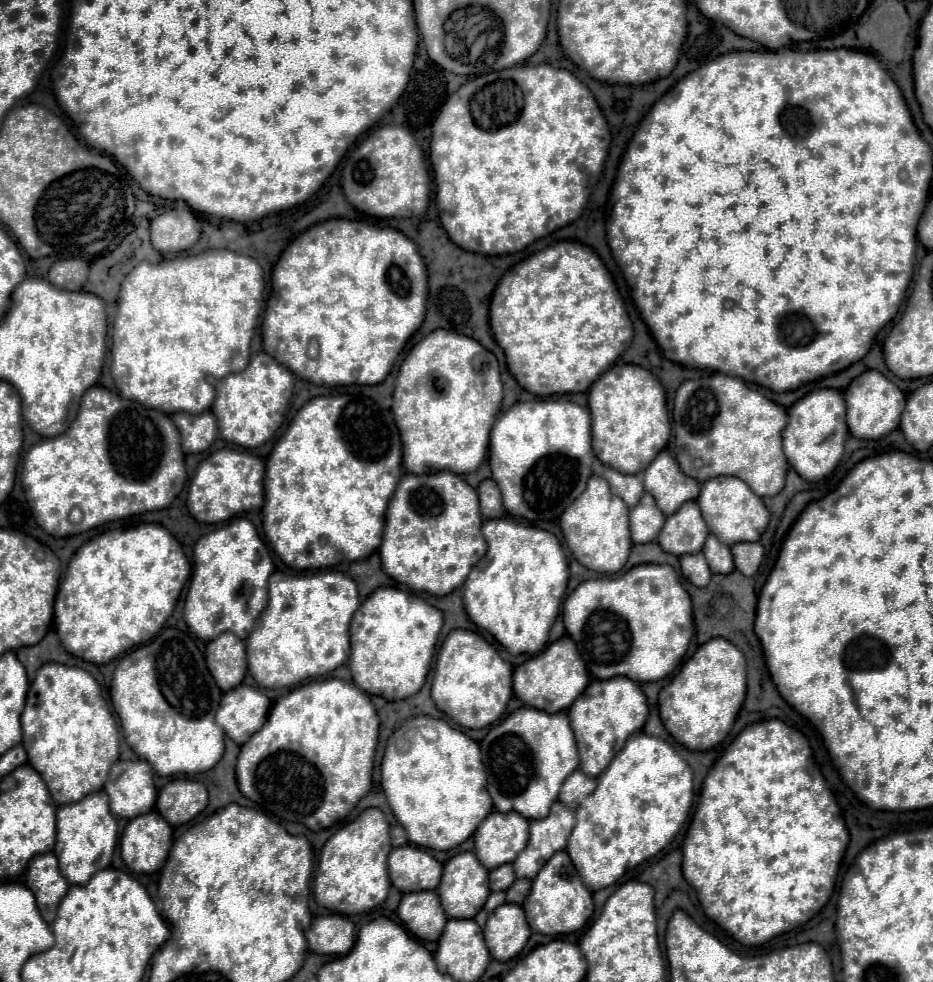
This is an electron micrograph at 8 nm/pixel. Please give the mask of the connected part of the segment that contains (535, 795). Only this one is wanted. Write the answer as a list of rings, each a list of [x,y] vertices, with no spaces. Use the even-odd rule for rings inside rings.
[[[520,708],[496,724],[480,742],[482,762],[486,764],[488,792],[500,812],[518,812],[526,820],[544,818],[558,798],[564,778],[578,768],[576,740],[568,726],[568,714],[548,714],[536,708]]]

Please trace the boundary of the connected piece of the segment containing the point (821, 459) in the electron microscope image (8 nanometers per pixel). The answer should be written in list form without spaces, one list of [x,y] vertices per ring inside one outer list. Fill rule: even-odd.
[[[830,388],[814,390],[806,398],[798,400],[792,408],[788,408],[788,416],[790,420],[786,430],[782,432],[782,438],[784,454],[790,467],[806,482],[820,482],[828,478],[844,454],[844,444],[848,437],[846,406],[842,392]]]

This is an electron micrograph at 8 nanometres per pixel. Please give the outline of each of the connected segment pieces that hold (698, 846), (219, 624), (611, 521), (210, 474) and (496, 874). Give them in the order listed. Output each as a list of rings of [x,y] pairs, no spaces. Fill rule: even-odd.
[[[772,718],[746,726],[708,772],[682,844],[682,872],[696,888],[710,920],[738,942],[758,946],[798,928],[826,906],[849,840],[840,808],[812,758],[806,736]]]
[[[234,518],[232,522],[224,524],[222,528],[204,534],[194,546],[194,572],[186,594],[184,604],[184,620],[200,640],[210,642],[218,638],[222,632],[234,632],[238,638],[246,640],[248,634],[254,630],[264,606],[268,604],[268,578],[274,570],[270,552],[266,544],[260,540],[254,524],[246,518]]]
[[[592,476],[588,480],[584,494],[580,494],[580,498],[576,498],[560,516],[560,528],[568,548],[582,566],[600,574],[614,574],[626,564],[632,548],[628,530],[628,506],[622,498],[610,492],[610,486],[604,478]]]
[[[218,450],[200,462],[190,488],[188,488],[188,512],[206,524],[226,522],[232,516],[258,510],[264,502],[264,470],[266,464],[262,458],[252,454],[242,454],[236,450]]]
[[[502,864],[496,870],[490,872],[490,886],[492,892],[500,892],[500,890],[508,890],[512,886],[512,882],[516,880],[512,864]]]

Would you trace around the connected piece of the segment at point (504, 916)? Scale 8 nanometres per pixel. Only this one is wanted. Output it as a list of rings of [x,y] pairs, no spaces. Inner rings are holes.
[[[518,904],[498,906],[486,922],[484,940],[494,960],[506,962],[522,952],[530,938],[530,926]]]

